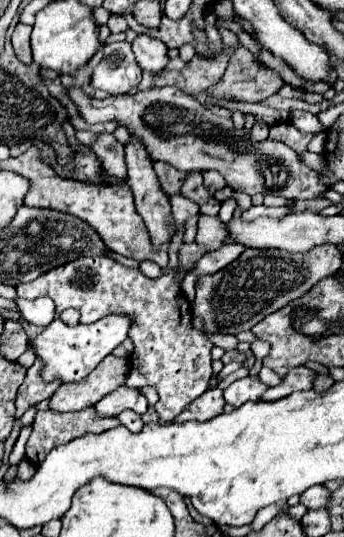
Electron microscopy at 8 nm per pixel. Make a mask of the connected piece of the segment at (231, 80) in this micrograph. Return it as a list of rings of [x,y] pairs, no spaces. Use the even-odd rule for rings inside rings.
[[[236,46],[230,56],[226,74],[218,84],[208,88],[216,98],[232,96],[238,102],[264,102],[284,86],[278,72],[262,66],[256,56],[244,46]]]

